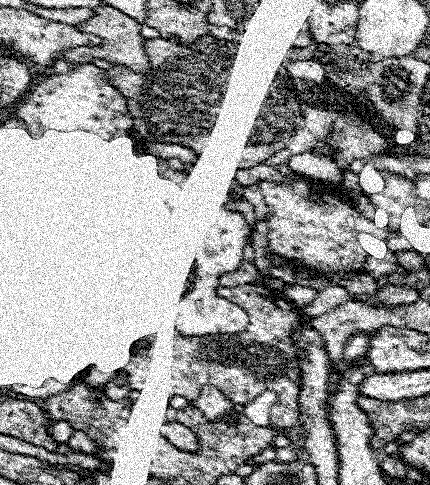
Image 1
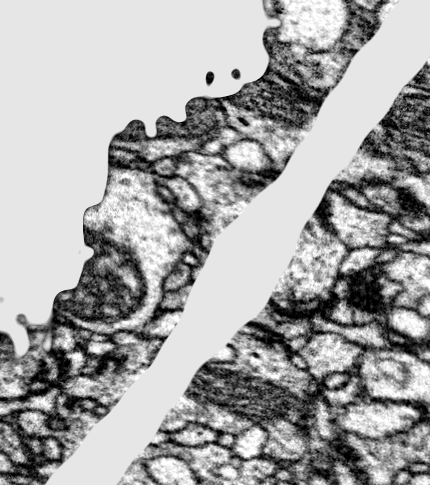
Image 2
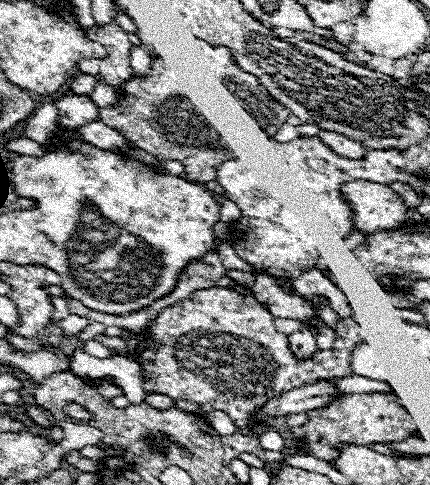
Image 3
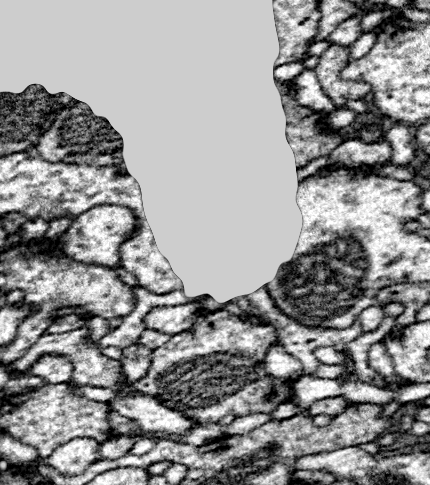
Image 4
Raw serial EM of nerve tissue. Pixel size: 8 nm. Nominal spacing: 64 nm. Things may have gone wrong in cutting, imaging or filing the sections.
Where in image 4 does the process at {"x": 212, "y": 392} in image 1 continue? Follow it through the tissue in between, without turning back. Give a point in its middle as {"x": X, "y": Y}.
{"x": 283, "y": 412}

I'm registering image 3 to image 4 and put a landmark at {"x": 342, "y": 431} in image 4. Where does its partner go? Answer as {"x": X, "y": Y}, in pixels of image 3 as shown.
{"x": 89, "y": 408}

